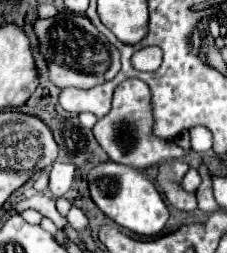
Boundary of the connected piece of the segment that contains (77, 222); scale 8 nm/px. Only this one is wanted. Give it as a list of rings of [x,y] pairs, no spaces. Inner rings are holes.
[[[72,206],[70,208],[70,212],[68,212],[68,224],[74,228],[74,230],[80,230],[80,228],[84,228],[84,226],[88,226],[88,220],[86,220],[86,216],[84,216],[84,212],[80,210],[80,208],[76,208],[76,206]]]

